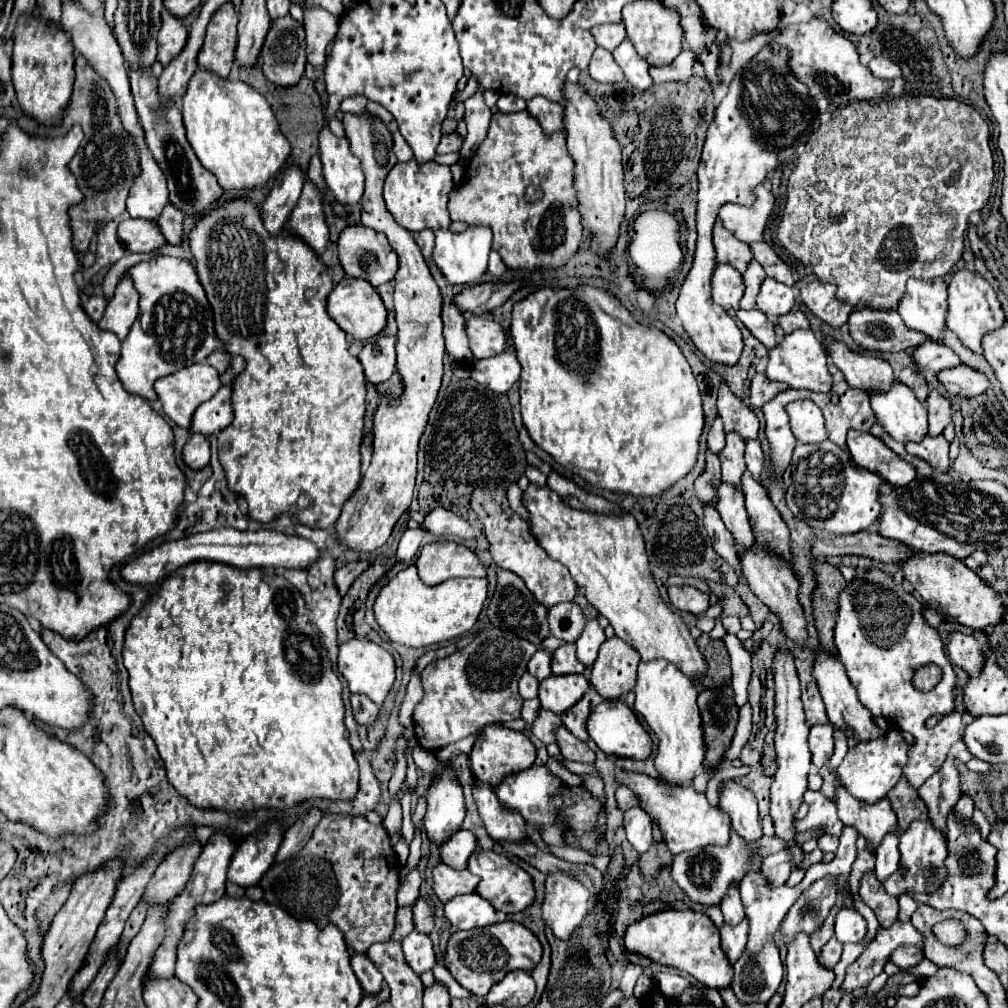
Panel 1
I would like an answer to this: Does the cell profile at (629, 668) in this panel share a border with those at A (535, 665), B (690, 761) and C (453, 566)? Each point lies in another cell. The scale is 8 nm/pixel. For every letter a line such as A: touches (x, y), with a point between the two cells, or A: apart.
A: apart
B: touches (637, 675)
C: apart

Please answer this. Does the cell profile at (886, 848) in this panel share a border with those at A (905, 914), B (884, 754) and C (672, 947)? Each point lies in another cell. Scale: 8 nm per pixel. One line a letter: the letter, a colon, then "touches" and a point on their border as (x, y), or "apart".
A: apart
B: apart
C: apart

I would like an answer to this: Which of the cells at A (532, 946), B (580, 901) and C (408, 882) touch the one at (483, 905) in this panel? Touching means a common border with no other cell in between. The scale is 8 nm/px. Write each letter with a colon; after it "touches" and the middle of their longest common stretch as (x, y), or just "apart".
A: touches (480, 928)
B: apart
C: apart

